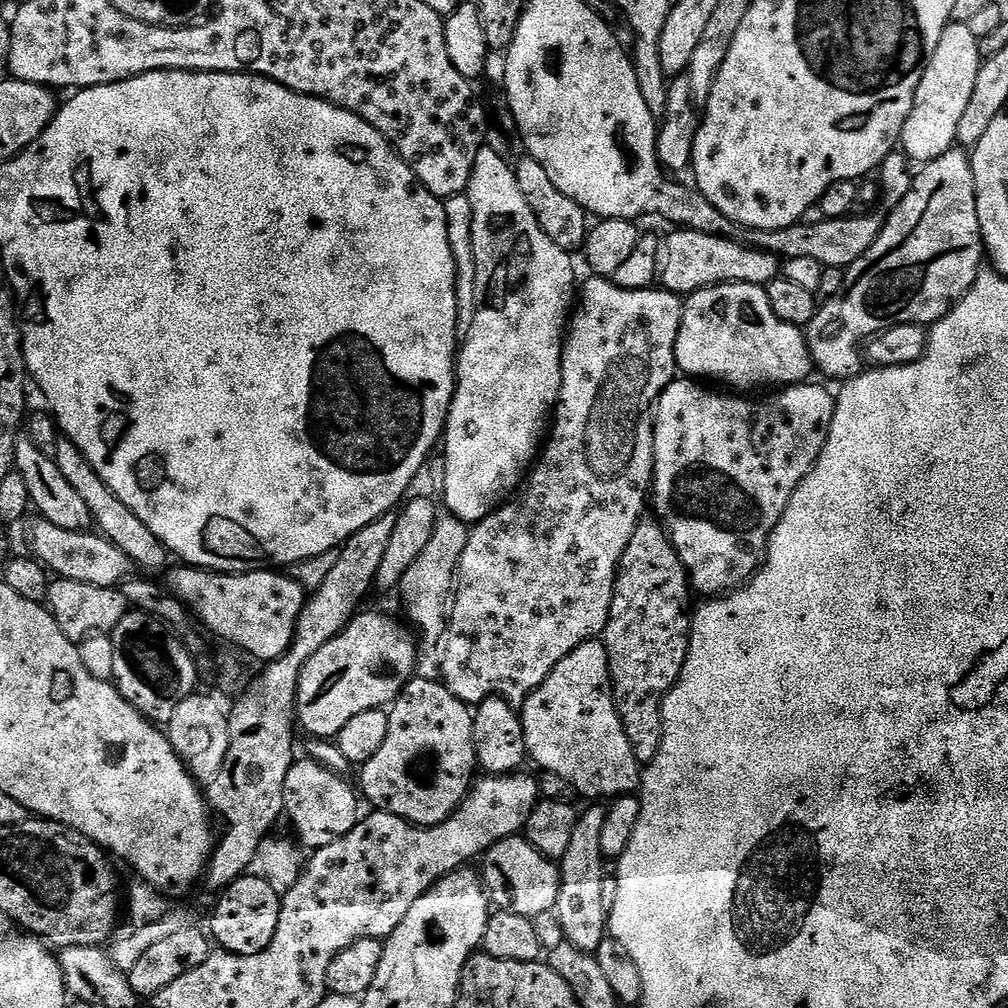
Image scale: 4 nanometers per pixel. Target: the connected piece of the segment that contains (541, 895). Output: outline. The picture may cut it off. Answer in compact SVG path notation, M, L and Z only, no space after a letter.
M517 834L500 840L482 857L482 883L496 906L507 906L511 911L529 918L544 916L553 911L558 902L560 869L547 860L523 835Z

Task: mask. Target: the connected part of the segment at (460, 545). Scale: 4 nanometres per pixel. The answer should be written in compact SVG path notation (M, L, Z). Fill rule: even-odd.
M448 509L437 511L435 528L426 544L426 549L414 560L410 569L400 579L398 592L402 594L402 600L406 606L406 612L411 622L422 630L422 644L428 648L436 649L440 641L447 635L447 619L450 615L451 599L455 589L455 574L458 562L468 541L469 525Z

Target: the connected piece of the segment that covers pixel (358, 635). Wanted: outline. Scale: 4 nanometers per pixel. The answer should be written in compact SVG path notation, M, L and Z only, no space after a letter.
M361 611L347 626L340 631L302 670L302 678L298 678L298 694L296 695L296 718L301 729L304 728L312 738L335 738L357 714L375 708L387 709L400 696L404 685L416 676L418 640L406 629L400 628L396 620L383 616L380 612Z

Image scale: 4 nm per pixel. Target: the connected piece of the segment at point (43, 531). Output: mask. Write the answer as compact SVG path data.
M42 519L35 521L32 528L32 548L35 559L39 560L49 573L55 574L61 580L86 582L86 586L106 586L115 588L133 575L134 565L118 546L114 546L105 536L92 530L71 532L62 530L62 526L54 526L54 522Z

